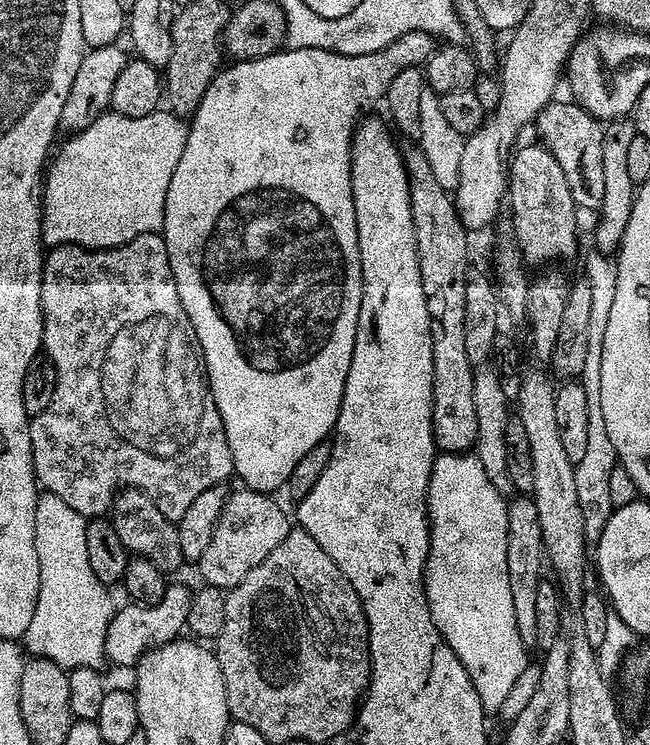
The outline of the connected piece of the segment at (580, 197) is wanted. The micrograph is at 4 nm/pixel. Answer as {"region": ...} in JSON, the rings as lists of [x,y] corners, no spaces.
{"region":[[[560,98],[553,99],[537,114],[534,129],[539,143],[558,158],[558,166],[562,166],[562,174],[566,174],[566,183],[570,185],[570,194],[574,198],[577,209],[592,208],[599,210],[602,198],[606,198],[606,185],[602,171],[602,138],[604,124],[589,114],[579,103],[563,104]]]}

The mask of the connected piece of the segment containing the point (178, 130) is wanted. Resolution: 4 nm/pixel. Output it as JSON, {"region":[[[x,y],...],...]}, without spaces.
{"region":[[[157,110],[145,116],[121,116],[119,114],[103,114],[90,126],[86,126],[81,132],[69,135],[68,141],[55,153],[56,165],[52,173],[47,173],[42,184],[42,219],[40,230],[45,245],[59,246],[62,244],[77,244],[79,248],[117,248],[134,238],[138,238],[147,232],[160,232],[164,226],[164,207],[166,206],[166,194],[170,190],[170,178],[174,178],[174,170],[178,166],[178,158],[182,158],[182,150],[188,141],[189,125],[184,124],[179,115],[171,110]]]}

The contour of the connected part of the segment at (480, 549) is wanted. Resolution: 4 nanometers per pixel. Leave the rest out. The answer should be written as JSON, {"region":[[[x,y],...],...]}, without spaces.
{"region":[[[440,454],[432,464],[432,477],[428,483],[428,530],[432,534],[432,545],[428,548],[428,561],[424,567],[424,593],[430,606],[430,614],[436,619],[438,630],[445,642],[458,654],[462,666],[466,666],[466,674],[470,674],[470,682],[474,682],[474,690],[478,690],[478,698],[482,702],[485,713],[499,713],[502,702],[510,694],[514,682],[518,682],[518,674],[528,667],[529,653],[526,651],[522,638],[518,634],[518,626],[514,616],[514,602],[510,599],[510,574],[506,574],[506,534],[508,533],[508,505],[501,489],[492,485],[492,480],[482,470],[482,462],[474,454]]]}

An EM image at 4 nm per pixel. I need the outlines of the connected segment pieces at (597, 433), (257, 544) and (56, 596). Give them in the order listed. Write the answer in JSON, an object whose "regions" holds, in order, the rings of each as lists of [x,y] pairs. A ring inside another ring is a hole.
{"regions":[[[[592,250],[584,260],[582,272],[590,282],[592,308],[590,309],[590,346],[586,353],[584,372],[578,380],[586,390],[586,410],[590,414],[590,430],[586,432],[587,445],[582,462],[574,466],[574,491],[578,494],[578,506],[582,506],[584,539],[589,545],[595,546],[602,538],[602,530],[614,511],[610,498],[610,474],[618,464],[614,442],[610,442],[610,434],[606,434],[606,421],[602,418],[602,342],[606,338],[606,322],[610,322],[610,306],[614,306],[616,266],[611,255]]],[[[240,486],[237,492],[229,495],[214,526],[210,546],[206,546],[198,562],[204,584],[225,590],[234,589],[242,578],[246,578],[246,574],[250,574],[250,570],[254,570],[254,566],[261,564],[278,546],[282,546],[290,531],[290,516],[272,499],[271,495],[255,492],[247,486]]],[[[45,491],[36,502],[36,549],[40,567],[40,589],[38,606],[30,626],[25,630],[22,644],[32,654],[40,654],[44,648],[44,624],[60,632],[64,641],[60,644],[59,663],[72,665],[99,665],[104,656],[104,636],[109,630],[106,623],[114,615],[114,607],[108,601],[109,589],[101,584],[90,568],[90,559],[86,548],[86,530],[88,520],[78,510],[66,506],[62,498]],[[76,628],[84,635],[80,652],[76,652]]]]}

